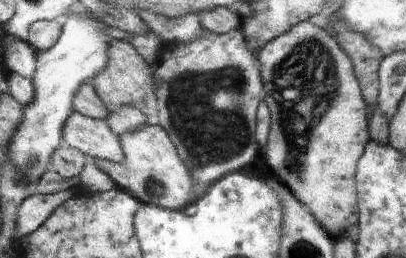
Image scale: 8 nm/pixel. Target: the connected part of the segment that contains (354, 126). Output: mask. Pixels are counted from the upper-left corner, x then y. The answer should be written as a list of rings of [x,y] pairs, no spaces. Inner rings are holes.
[[[309,21],[294,25],[287,33],[272,39],[257,52],[257,57],[264,77],[265,101],[270,109],[268,142],[263,150],[266,166],[315,213],[314,218],[333,240],[340,238],[357,221],[355,169],[371,139],[367,102],[352,58],[331,33]]]

